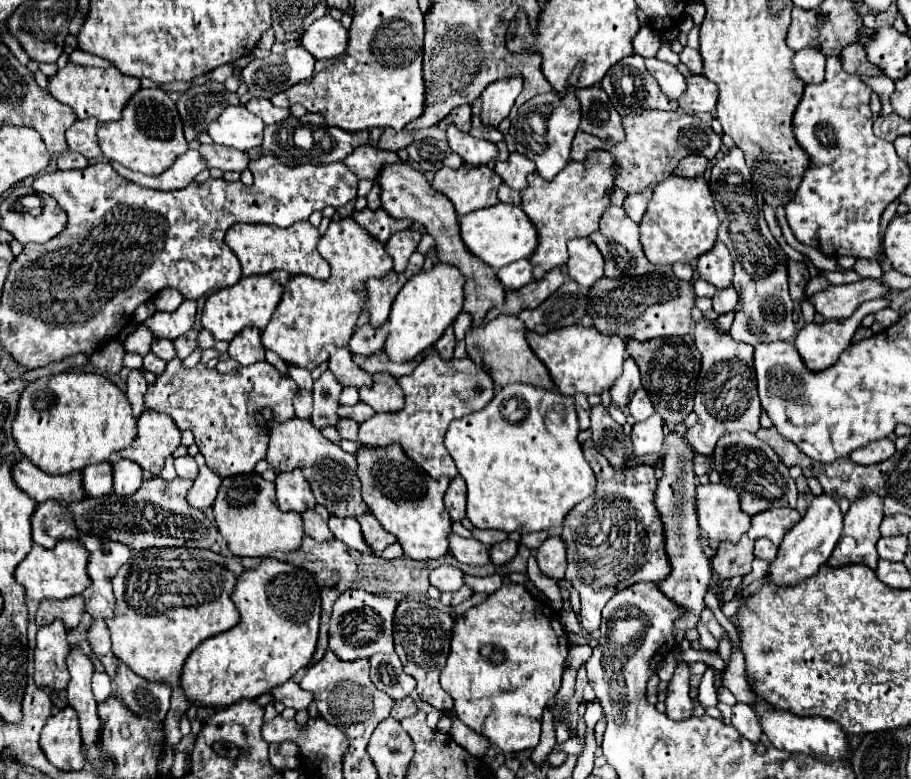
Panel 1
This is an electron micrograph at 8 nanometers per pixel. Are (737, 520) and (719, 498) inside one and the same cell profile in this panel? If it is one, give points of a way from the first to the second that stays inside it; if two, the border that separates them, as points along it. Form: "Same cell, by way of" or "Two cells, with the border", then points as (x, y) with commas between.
Same cell, by way of (731, 505)

